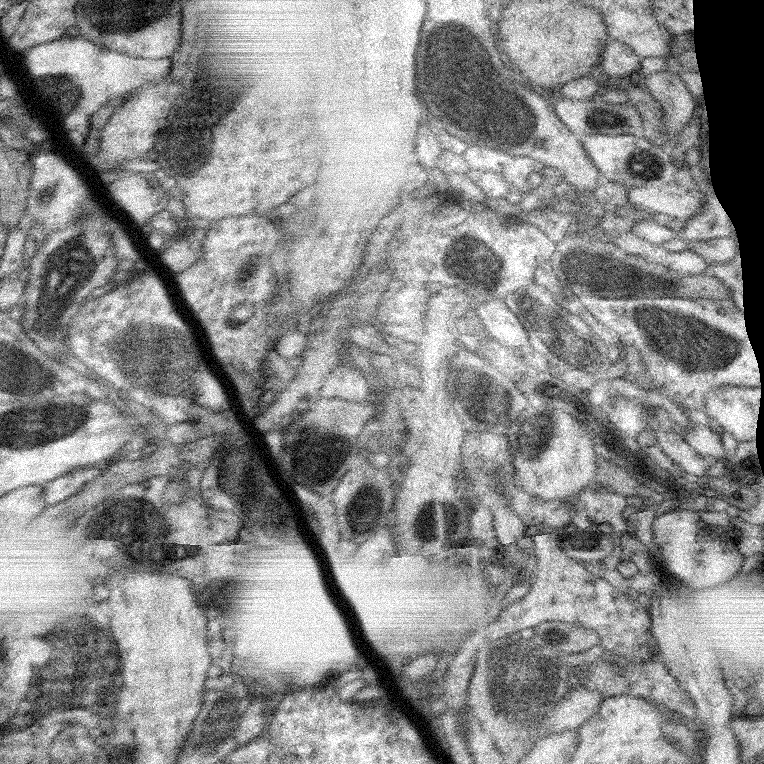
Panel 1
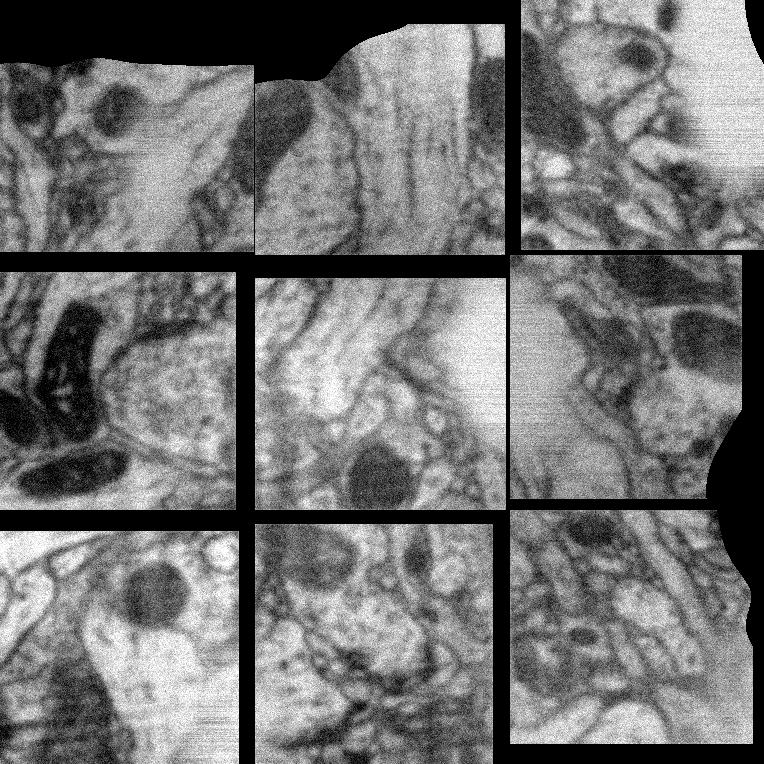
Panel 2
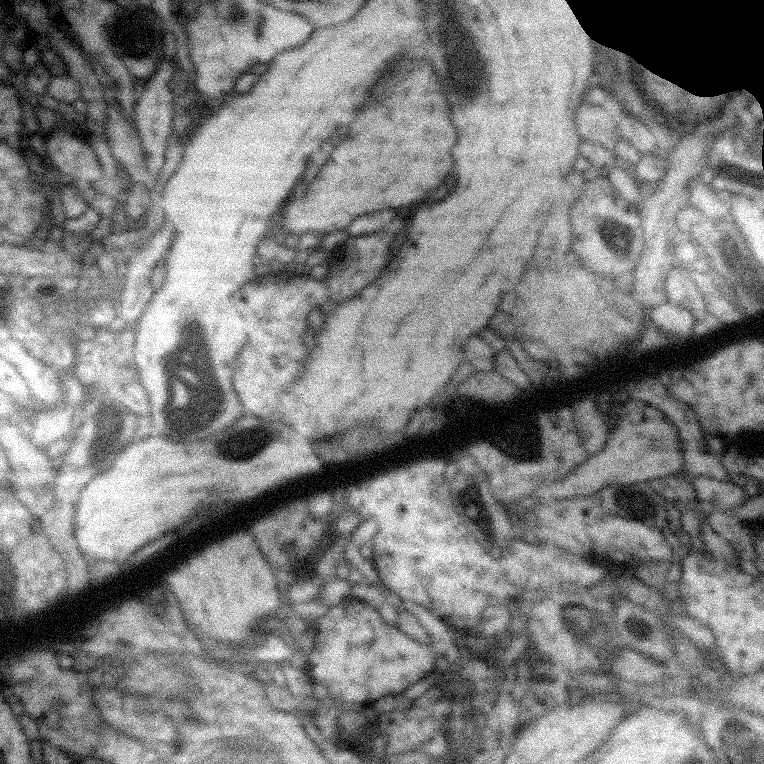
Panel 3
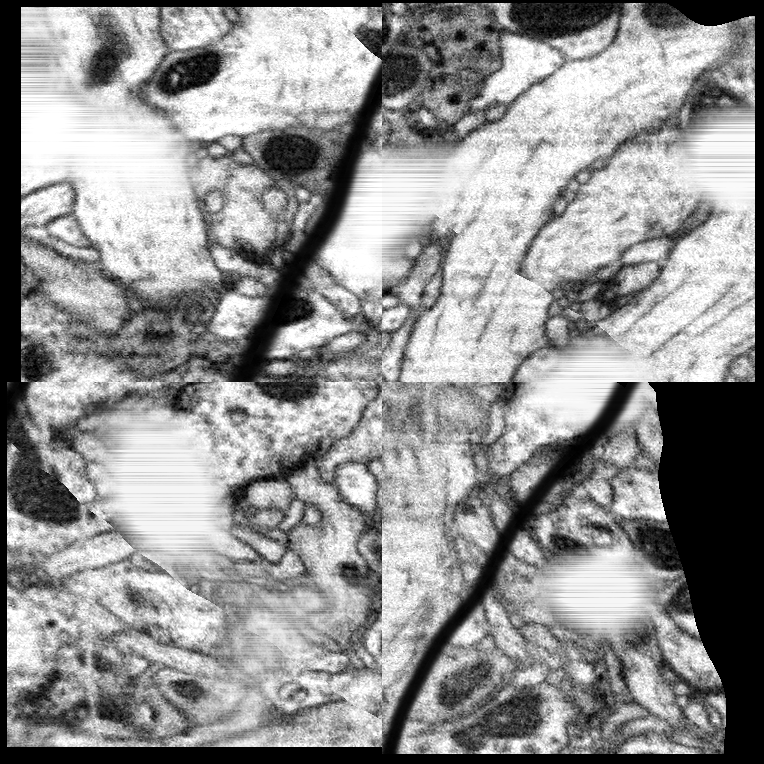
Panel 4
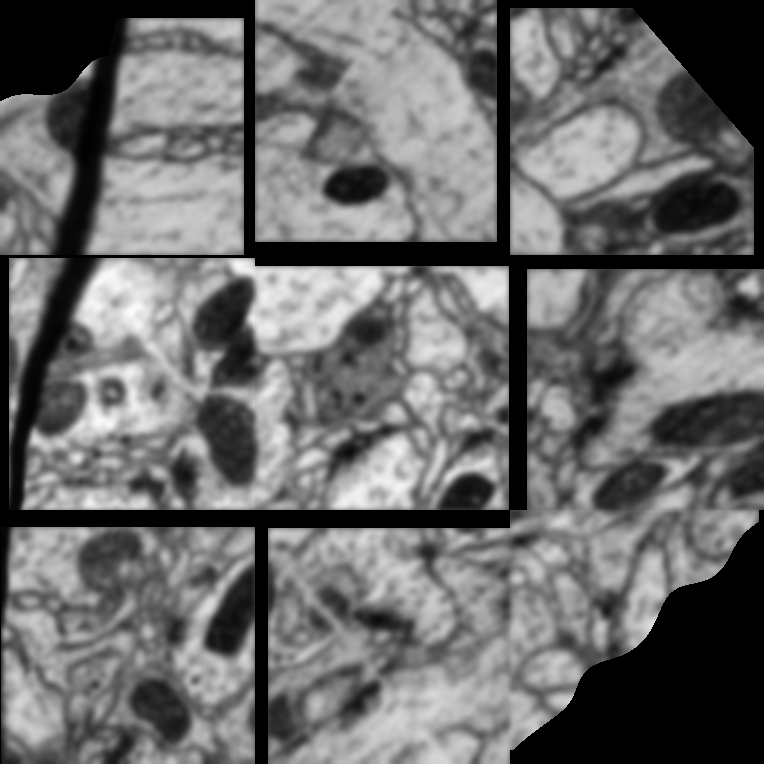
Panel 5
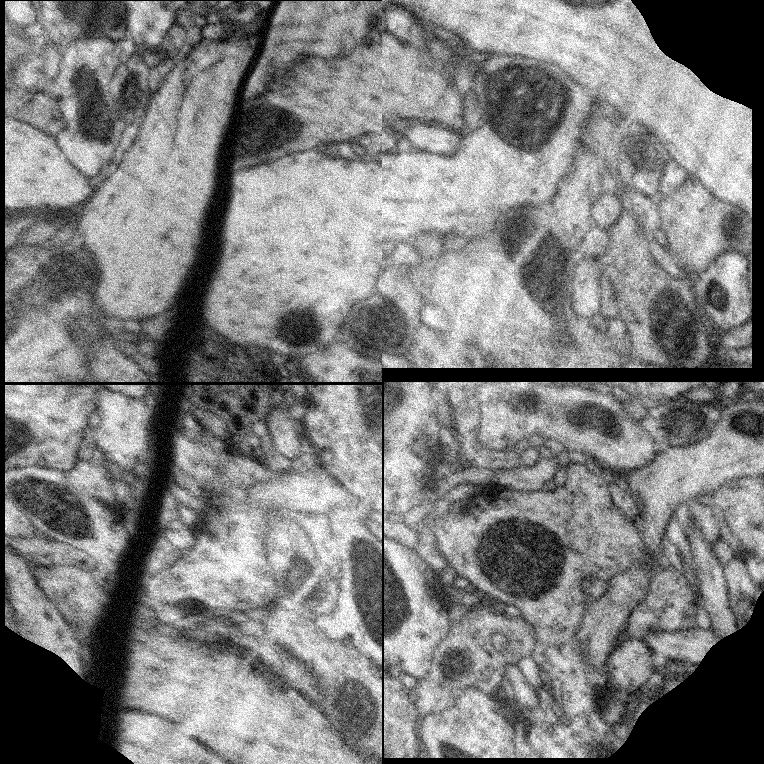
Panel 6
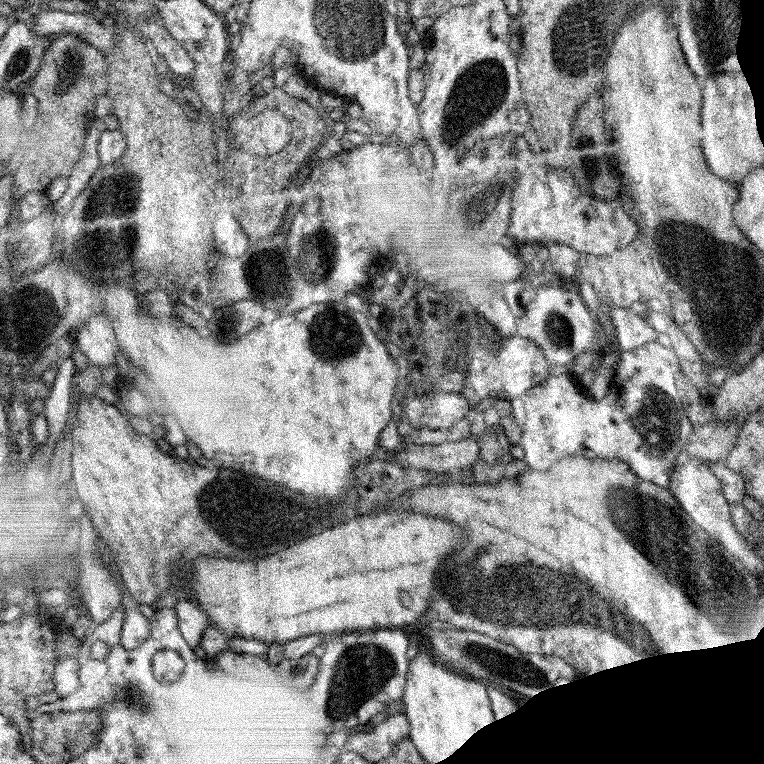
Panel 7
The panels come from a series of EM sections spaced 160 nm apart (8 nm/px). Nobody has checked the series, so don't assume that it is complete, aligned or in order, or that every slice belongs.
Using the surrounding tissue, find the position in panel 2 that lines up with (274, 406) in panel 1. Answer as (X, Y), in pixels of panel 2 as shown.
(337, 445)

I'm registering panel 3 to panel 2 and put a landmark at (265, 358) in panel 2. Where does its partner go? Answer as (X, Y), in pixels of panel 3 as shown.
(356, 306)

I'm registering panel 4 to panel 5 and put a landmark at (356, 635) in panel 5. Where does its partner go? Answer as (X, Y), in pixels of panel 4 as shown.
(81, 690)

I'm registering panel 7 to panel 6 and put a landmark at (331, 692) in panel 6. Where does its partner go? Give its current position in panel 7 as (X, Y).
(574, 73)

